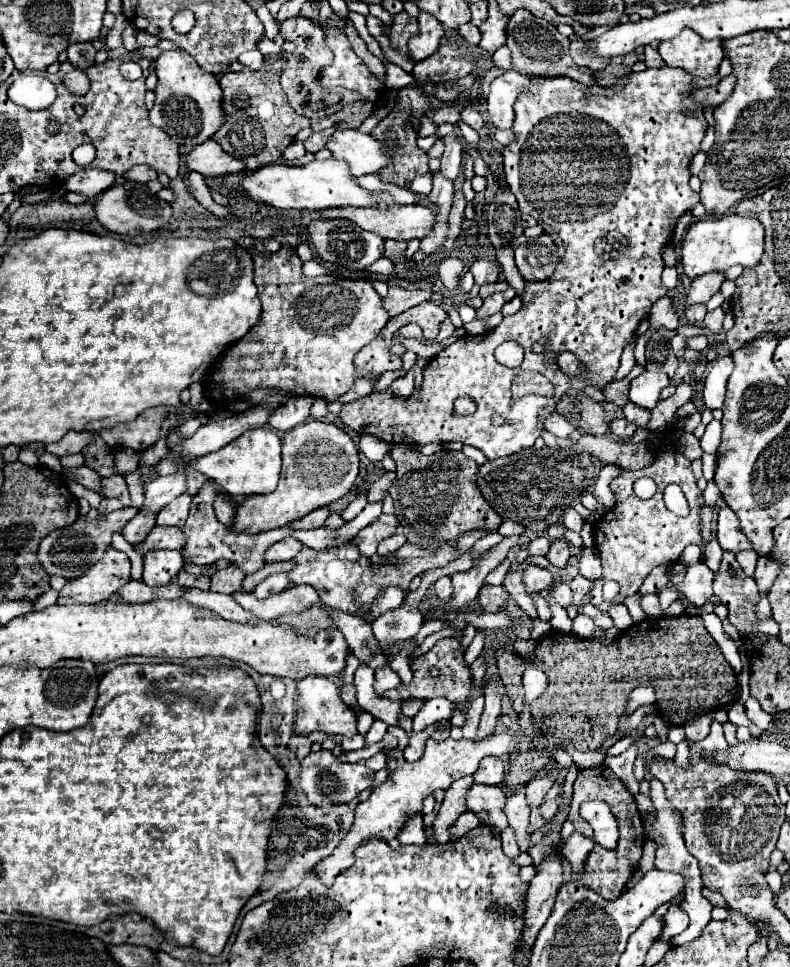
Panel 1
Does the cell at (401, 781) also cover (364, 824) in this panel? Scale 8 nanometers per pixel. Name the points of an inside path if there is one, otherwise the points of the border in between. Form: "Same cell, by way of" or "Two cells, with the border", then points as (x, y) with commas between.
Same cell, by way of (390, 796)

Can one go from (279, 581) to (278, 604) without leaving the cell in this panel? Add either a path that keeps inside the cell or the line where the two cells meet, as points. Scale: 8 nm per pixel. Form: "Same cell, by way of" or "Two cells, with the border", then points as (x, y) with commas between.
Two cells, with the border (252, 593), (254, 598), (265, 600), (289, 587)

